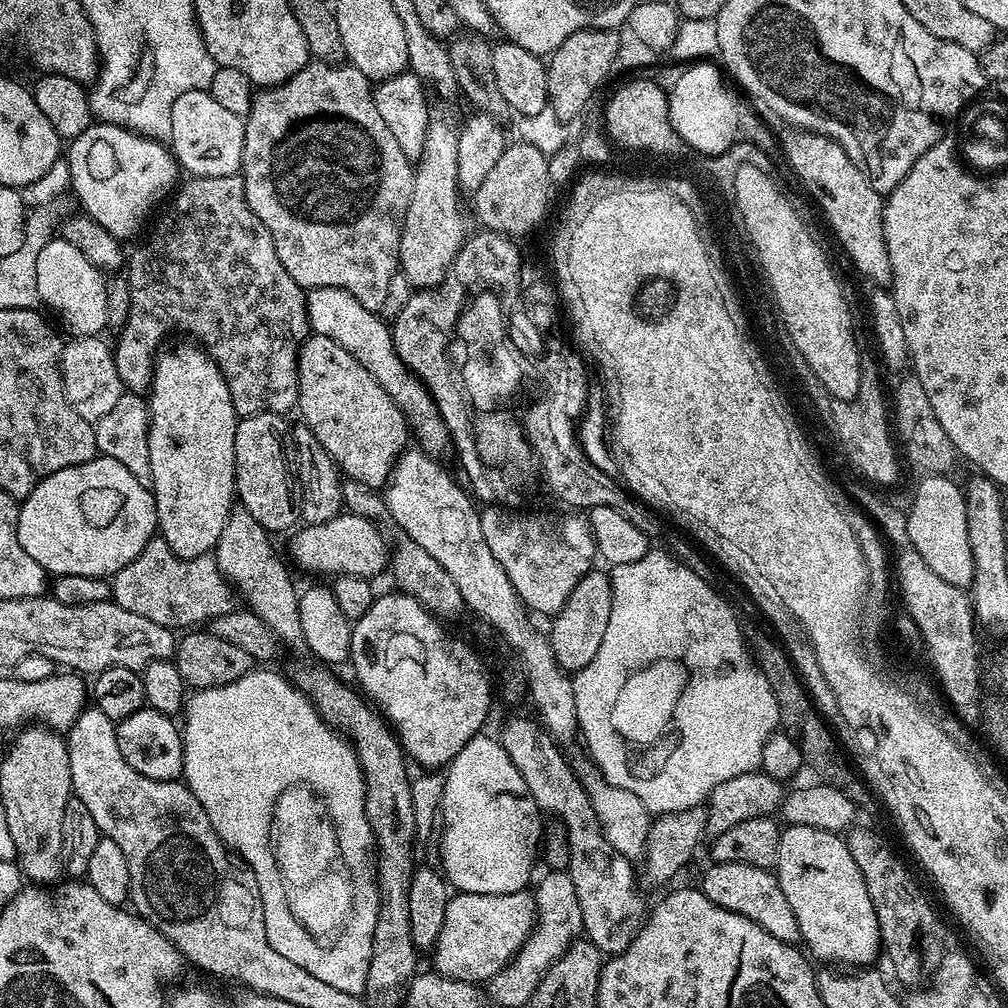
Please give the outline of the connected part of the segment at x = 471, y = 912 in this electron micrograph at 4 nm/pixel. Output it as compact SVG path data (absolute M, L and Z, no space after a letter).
M531 891L510 894L456 892L446 906L442 934L434 949L435 971L451 980L477 986L492 980L515 959L536 924L536 897Z

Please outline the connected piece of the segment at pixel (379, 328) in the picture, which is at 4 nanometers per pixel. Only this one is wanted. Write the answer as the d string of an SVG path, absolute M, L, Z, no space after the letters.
M322 286L311 289L307 293L308 327L315 335L330 338L330 342L338 342L346 354L351 354L370 370L370 378L376 378L383 390L390 394L390 398L401 408L410 425L411 435L415 443L429 454L440 454L450 444L448 427L440 416L428 387L421 380L412 375L412 371L398 358L398 350L394 350L391 329L379 313L366 310L354 294L346 290L338 290L334 286Z

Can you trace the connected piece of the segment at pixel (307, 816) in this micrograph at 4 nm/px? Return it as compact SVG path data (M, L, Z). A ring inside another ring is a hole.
M253 670L226 686L193 691L182 709L183 716L183 783L187 784L194 798L202 802L214 830L225 845L252 869L262 894L266 938L270 946L274 946L278 954L290 958L294 966L302 966L302 970L326 982L326 986L346 990L346 994L361 995L366 986L366 974L370 970L374 924L378 922L378 914L372 914L372 891L376 884L368 884L368 888L356 896L356 908L360 908L360 912L356 912L352 928L344 932L344 940L336 944L336 952L320 952L316 944L308 944L308 936L304 936L304 932L296 928L296 920L288 916L284 896L280 896L280 876L276 876L272 856L268 856L269 846L274 849L275 857L280 856L280 868L284 868L284 876L288 876L288 896L292 896L296 916L300 916L300 920L304 920L312 932L332 932L332 928L340 924L344 908L348 908L348 880L344 880L340 872L320 872L320 860L300 860L300 852L304 852L304 836L300 836L300 808L304 808L304 820L312 820L312 828L316 828L316 832L312 832L312 840L308 840L308 844L316 844L316 856L320 856L320 844L332 844L332 852L336 852L336 856L344 856L348 864L356 860L356 864L364 868L370 863L374 837L364 809L364 771L360 768L355 747L333 725L321 718L320 711L289 677L287 680L276 672ZM320 796L330 802L332 816L336 816L336 824L340 824L340 840L320 840L323 828L328 828L328 824L324 824Z

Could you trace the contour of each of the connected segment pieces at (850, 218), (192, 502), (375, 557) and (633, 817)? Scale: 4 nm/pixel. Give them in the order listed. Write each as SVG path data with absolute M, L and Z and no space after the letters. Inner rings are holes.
M793 127L784 131L788 132L781 131L779 138L787 167L792 167L793 174L816 199L837 242L852 259L853 266L866 279L877 280L876 284L880 286L887 285L891 281L892 271L884 237L885 197L873 190L862 170L858 170L858 166L850 162L846 150L842 150L842 146L838 146L838 142L834 142L829 136Z
M195 343L176 344L155 357L152 387L147 393L148 445L150 446L151 494L156 499L156 523L159 539L165 540L178 558L198 558L215 549L222 526L230 518L236 495L236 459L234 434L238 417L226 378L203 347Z
M347 510L341 511L330 522L301 527L292 540L292 560L308 572L325 572L328 578L362 576L373 578L390 564L390 544L384 541L379 523Z
M587 755L572 756L570 763L578 782L586 790L590 802L594 806L594 814L598 814L598 822L604 831L604 837L628 860L636 862L643 857L644 843L648 837L648 828L653 822L653 817L648 807L630 790L617 786L605 773L597 768L596 763Z

